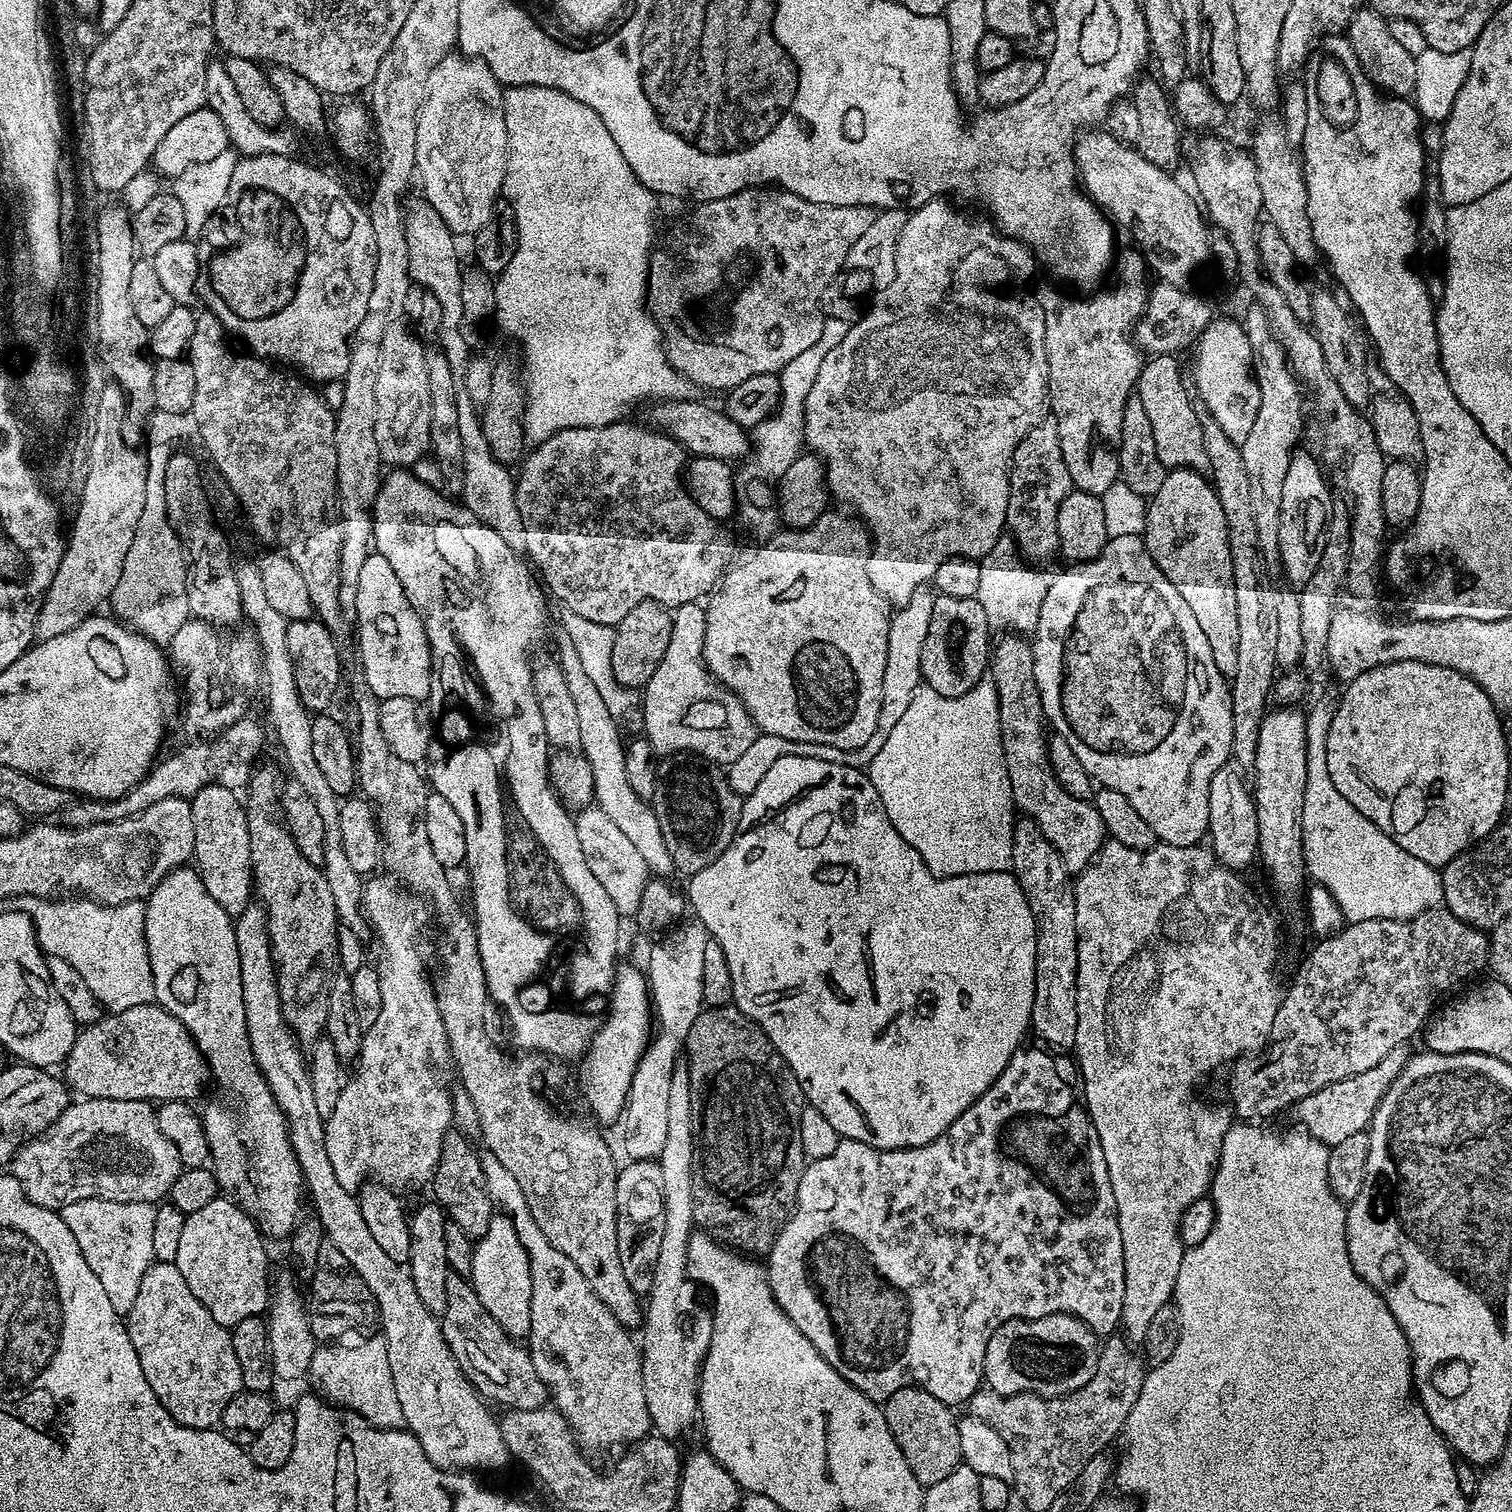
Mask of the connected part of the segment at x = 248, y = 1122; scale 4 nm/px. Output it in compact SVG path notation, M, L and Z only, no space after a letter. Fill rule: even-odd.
M181 866L164 876L162 882L158 882L156 889L148 895L144 904L144 937L146 938L148 957L150 958L152 981L156 991L155 1003L159 1004L161 1008L165 1008L170 1014L174 1014L174 1018L178 1018L178 1022L182 1022L182 1026L186 1026L188 1033L196 1039L196 1045L200 1053L204 1055L204 1061L208 1063L211 1083L213 1085L216 1083L220 1087L220 1097L205 1112L202 1112L205 1138L206 1142L209 1143L210 1167L216 1174L217 1185L223 1191L224 1188L228 1191L225 1193L230 1194L231 1199L235 1200L251 1216L252 1221L256 1223L256 1227L260 1229L265 1237L291 1237L296 1225L302 1219L300 1207L306 1204L306 1185L304 1175L300 1169L300 1163L294 1154L292 1142L288 1137L288 1119L282 1114L282 1110L278 1106L278 1102L274 1098L262 1070L256 1064L254 1050L250 1046L250 1038L246 1030L246 1006L242 1002L242 970L238 962L238 942L236 941L236 925L233 917L228 916L226 910L222 910L222 906L218 906L218 902L214 902L214 898L210 898L210 894L206 894L206 886L200 881L200 873L196 871L195 867Z

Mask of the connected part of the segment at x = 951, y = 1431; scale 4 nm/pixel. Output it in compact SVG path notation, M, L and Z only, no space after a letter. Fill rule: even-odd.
M903 1388L883 1401L886 1426L890 1426L890 1434L894 1434L894 1442L898 1442L898 1450L902 1450L902 1458L906 1458L906 1466L910 1466L910 1474L918 1478L922 1486L942 1482L950 1470L961 1464L960 1451L962 1442L958 1438L958 1416L949 1405L938 1402L934 1394L921 1388Z

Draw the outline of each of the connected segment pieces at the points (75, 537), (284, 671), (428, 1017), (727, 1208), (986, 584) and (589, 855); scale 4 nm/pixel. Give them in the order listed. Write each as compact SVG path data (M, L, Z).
M108 382L102 390L102 397L98 405L97 419L95 419L95 431L92 434L92 442L89 448L89 464L87 481L82 491L82 498L76 506L76 516L72 522L70 538L67 537L62 562L50 582L50 586L44 592L44 598L40 601L40 609L36 611L35 635L40 638L66 634L74 626L89 619L96 606L102 601L107 601L118 583L122 573L122 564L126 558L127 548L132 544L138 516L143 509L144 495L146 491L147 465L145 455L129 446L122 432L124 416L128 414L127 394L121 386L115 382Z
M239 561L236 565L235 577L242 597L243 617L246 622L248 620L253 625L250 626L254 629L254 635L260 646L261 667L266 688L268 684L268 716L292 772L291 777L299 782L299 785L313 799L318 816L322 820L324 832L342 832L339 797L327 783L313 755L312 716L298 694L297 678L293 672L293 658L286 641L288 621L267 601L260 567L255 561Z
M388 874L375 875L365 881L362 907L365 917L372 925L374 934L377 934L380 942L380 964L377 963L376 969L379 974L379 982L382 989L382 1011L378 1013L378 1018L374 1021L374 1026L366 1029L364 1034L364 1041L360 1047L360 1054L354 1061L356 1073L349 1075L344 1081L344 1089L342 1090L342 1098L338 1098L338 1106L334 1106L332 1113L326 1117L324 1122L324 1133L326 1134L326 1154L330 1154L330 1166L334 1166L334 1174L338 1178L338 1182L348 1192L353 1194L359 1193L360 1187L372 1177L375 1177L379 1183L384 1184L386 1187L393 1190L401 1190L400 1188L420 1188L423 1186L431 1185L432 1177L436 1174L436 1167L440 1161L442 1154L442 1146L444 1140L448 1136L450 1129L453 1127L452 1115L452 1095L453 1093L448 1090L447 1086L440 1081L440 1076L436 1073L436 1052L444 1052L448 1046L448 1039L446 1038L446 1026L442 1022L442 1014L438 1010L436 1002L435 987L431 979L427 978L424 970L424 958L420 950L420 936L422 930L428 922L430 917L429 907L425 901L406 888L402 887L400 882Z
M725 1006L723 1008L705 1007L698 1014L694 1026L690 1026L690 1034L684 1039L683 1051L687 1054L686 1063L690 1074L690 1086L692 1087L692 1102L694 1111L698 1117L698 1135L696 1137L696 1163L692 1166L694 1174L694 1224L697 1229L703 1230L712 1239L720 1241L721 1244L741 1253L766 1254L772 1248L776 1240L776 1234L784 1227L784 1221L792 1214L796 1206L796 1195L798 1194L798 1182L802 1178L806 1167L806 1157L802 1150L802 1142L798 1134L798 1118L800 1112L806 1107L804 1093L798 1086L798 1078L790 1070L790 1066L778 1054L778 1050L770 1042L770 1038L752 1021L749 1016L743 1016L739 1008Z
M1008 538L1000 539L994 550L990 550L979 561L980 581L976 599L982 602L982 610L986 610L989 625L993 629L1004 628L1000 630L1011 630L1016 634L1032 634L1036 631L1044 601L1046 576L1044 580L1042 573L1027 568L1023 562L1014 551L1013 541Z
M597 806L579 809L574 819L578 830L578 843L582 845L582 858L586 858L586 866L590 866L594 878L598 878L602 890L606 890L606 895L610 897L610 902L614 902L621 917L631 917L638 910L642 890L650 879L645 859L638 854L633 843L618 830L613 819Z

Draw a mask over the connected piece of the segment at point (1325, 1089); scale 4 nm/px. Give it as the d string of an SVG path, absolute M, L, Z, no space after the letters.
M1403 1044L1394 1046L1378 1066L1370 1066L1370 1070L1362 1070L1362 1074L1354 1074L1350 1078L1342 1078L1342 1082L1334 1082L1330 1086L1322 1086L1322 1090L1314 1090L1306 1098L1294 1105L1294 1112L1301 1120L1303 1131L1309 1132L1315 1140L1321 1140L1329 1146L1343 1142L1354 1134L1365 1131L1374 1118L1374 1110L1378 1110L1378 1102L1390 1090L1394 1078L1402 1074L1410 1052Z

